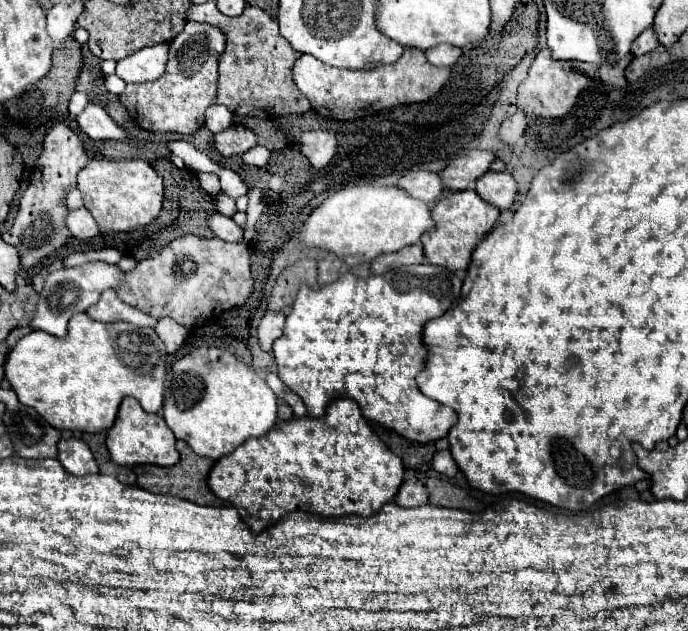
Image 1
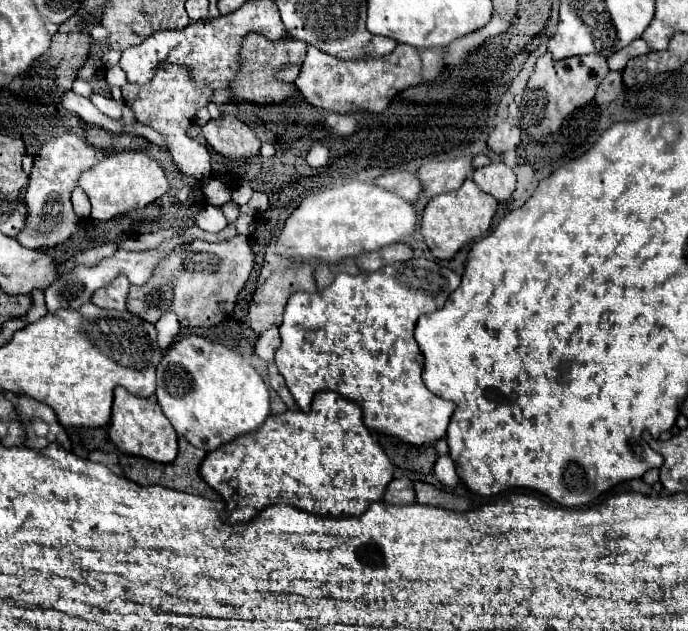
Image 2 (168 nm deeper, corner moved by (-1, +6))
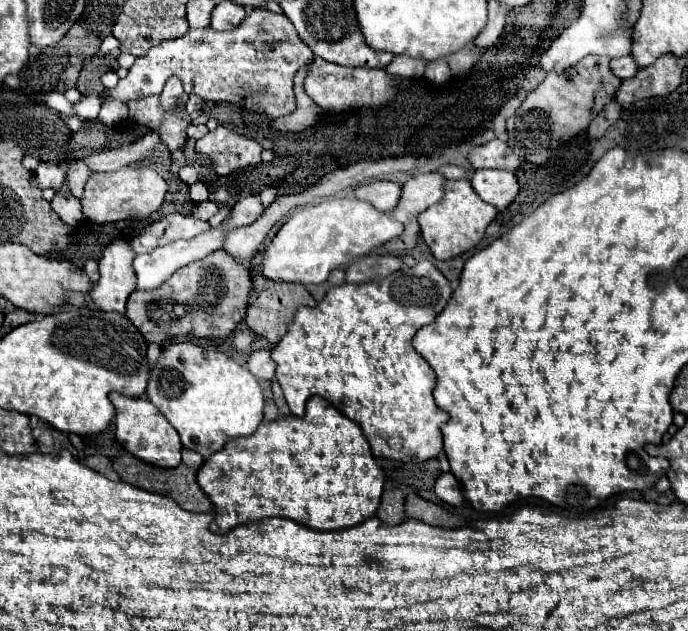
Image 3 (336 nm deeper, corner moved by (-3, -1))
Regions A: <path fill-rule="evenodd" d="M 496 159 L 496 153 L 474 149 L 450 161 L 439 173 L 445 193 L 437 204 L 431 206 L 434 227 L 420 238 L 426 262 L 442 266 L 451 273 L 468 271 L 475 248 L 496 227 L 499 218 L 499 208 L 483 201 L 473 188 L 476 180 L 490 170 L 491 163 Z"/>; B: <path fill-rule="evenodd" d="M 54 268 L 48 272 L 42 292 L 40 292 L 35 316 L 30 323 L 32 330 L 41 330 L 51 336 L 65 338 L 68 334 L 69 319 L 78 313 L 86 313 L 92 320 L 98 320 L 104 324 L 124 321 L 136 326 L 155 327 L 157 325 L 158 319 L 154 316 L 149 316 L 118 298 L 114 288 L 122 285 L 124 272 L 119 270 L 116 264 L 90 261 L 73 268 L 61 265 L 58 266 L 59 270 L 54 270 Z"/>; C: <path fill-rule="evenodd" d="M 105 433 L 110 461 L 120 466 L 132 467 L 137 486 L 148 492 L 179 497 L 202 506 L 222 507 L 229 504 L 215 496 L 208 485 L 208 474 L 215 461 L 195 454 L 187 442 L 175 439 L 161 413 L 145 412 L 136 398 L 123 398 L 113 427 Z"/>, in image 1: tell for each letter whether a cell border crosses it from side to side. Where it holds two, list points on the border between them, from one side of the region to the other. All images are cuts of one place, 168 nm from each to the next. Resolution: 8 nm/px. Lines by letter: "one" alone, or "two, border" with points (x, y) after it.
A: two, border (472, 188), (458, 190), (445, 190)
B: two, border (113, 289), (105, 289), (86, 312)
C: two, border (176, 439), (175, 447), (179, 458), (173, 465), (136, 464), (132, 467)

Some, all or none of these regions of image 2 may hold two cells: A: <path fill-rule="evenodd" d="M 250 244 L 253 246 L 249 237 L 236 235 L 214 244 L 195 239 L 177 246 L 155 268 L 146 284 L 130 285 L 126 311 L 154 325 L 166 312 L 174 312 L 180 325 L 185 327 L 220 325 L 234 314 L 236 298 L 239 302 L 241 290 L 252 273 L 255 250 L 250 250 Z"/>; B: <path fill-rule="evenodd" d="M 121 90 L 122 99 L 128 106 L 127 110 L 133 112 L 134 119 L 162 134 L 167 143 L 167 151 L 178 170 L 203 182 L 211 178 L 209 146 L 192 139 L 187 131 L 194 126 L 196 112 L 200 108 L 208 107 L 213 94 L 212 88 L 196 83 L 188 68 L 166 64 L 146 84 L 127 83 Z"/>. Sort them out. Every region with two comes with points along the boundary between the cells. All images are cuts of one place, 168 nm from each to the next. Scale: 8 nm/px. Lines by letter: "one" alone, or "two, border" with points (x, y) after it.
A: one
B: one

